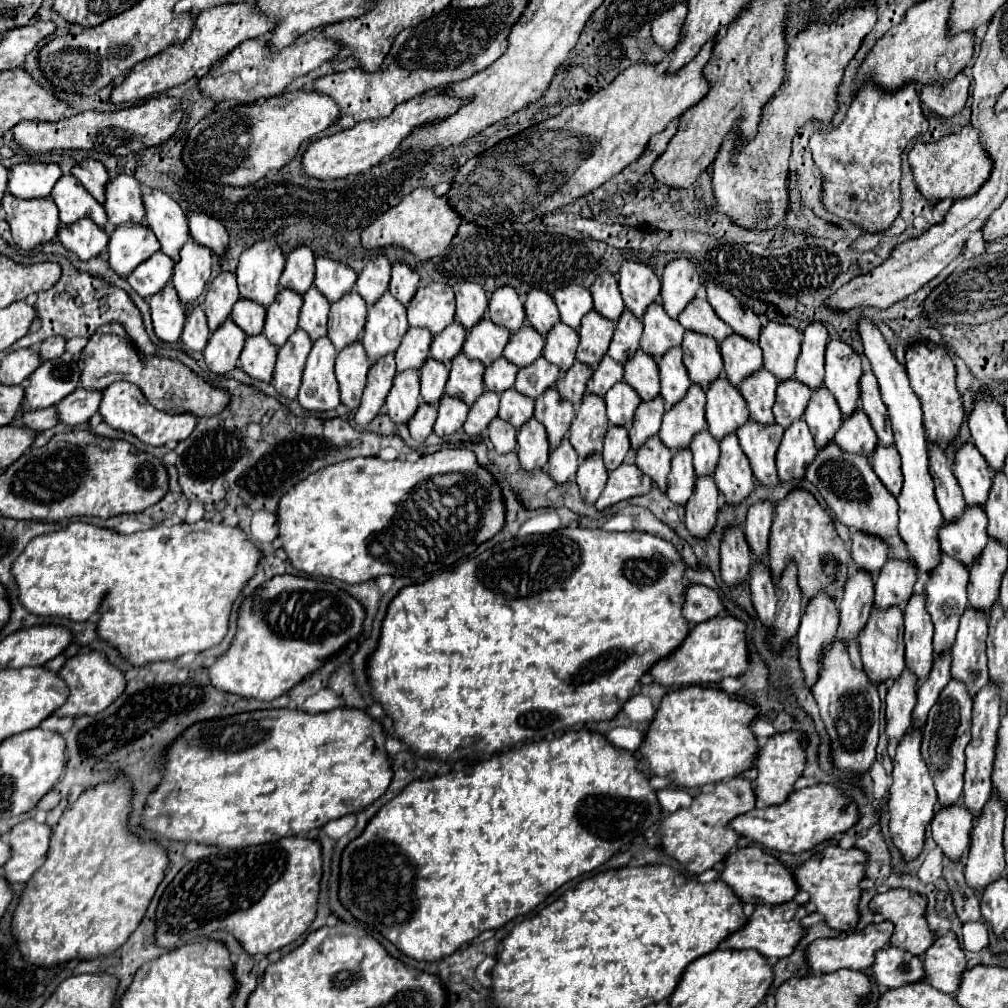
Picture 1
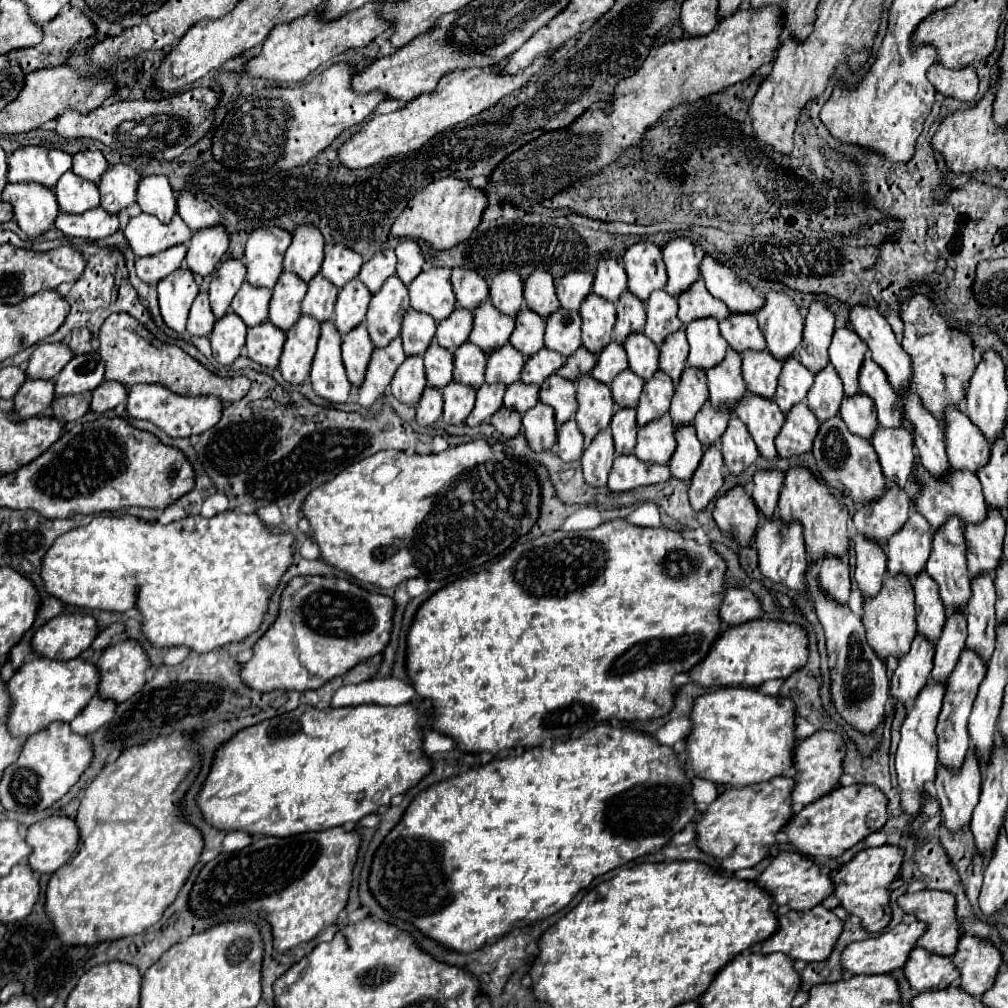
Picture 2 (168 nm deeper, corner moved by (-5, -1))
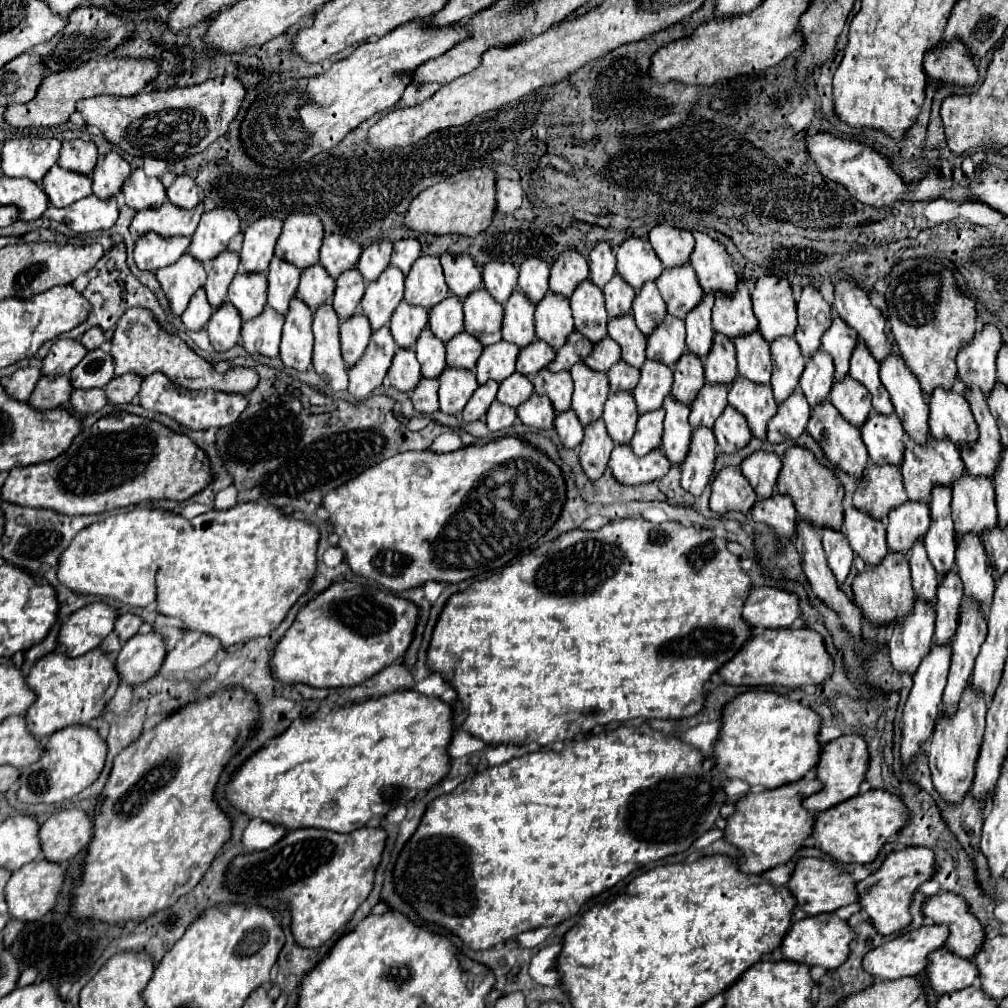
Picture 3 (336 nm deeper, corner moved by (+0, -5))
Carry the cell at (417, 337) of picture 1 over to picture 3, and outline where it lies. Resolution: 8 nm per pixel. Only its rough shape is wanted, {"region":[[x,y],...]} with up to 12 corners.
{"region":[[401,301],[391,317],[399,347],[413,347],[427,311]]}

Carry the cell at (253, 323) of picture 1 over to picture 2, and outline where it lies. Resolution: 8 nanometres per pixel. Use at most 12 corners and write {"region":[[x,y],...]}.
{"region":[[244,283],[232,311],[248,325],[268,321],[272,291]]}

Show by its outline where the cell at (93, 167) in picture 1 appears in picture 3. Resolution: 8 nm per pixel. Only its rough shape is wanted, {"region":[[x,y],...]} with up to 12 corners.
{"region":[[83,139],[63,141],[59,167],[89,175],[97,147]]}

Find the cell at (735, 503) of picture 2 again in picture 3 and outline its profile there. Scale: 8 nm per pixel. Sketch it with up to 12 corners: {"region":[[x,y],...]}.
{"region":[[723,467],[711,483],[709,507],[749,513],[757,495],[739,467]]}

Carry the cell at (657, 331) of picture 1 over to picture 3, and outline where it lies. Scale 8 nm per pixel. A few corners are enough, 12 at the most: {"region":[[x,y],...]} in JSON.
{"region":[[655,281],[633,301],[641,333],[649,335],[667,315]]}

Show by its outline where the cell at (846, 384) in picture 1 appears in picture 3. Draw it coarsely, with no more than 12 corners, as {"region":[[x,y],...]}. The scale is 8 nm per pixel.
{"region":[[835,317],[821,337],[821,349],[833,355],[835,379],[849,371],[857,331]]}

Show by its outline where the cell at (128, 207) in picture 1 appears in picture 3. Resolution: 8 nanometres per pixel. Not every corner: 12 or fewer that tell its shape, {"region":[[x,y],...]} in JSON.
{"region":[[109,151],[93,169],[93,193],[117,195],[129,163]]}

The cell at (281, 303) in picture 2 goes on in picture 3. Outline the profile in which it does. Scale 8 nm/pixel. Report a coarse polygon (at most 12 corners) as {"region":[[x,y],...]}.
{"region":[[273,257],[267,305],[287,313],[301,271]]}

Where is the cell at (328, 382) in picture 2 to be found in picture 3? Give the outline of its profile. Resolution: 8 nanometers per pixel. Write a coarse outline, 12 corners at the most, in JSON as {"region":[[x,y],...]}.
{"region":[[331,303],[313,317],[313,367],[347,389],[339,317]]}

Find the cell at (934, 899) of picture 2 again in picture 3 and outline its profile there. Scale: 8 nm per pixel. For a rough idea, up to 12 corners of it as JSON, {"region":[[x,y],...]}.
{"region":[[941,891],[923,913],[949,927],[945,947],[969,959],[985,929],[961,895]]}

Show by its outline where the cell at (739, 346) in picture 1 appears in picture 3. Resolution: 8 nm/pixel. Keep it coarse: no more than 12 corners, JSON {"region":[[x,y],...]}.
{"region":[[743,277],[715,295],[713,329],[731,339],[757,329]]}

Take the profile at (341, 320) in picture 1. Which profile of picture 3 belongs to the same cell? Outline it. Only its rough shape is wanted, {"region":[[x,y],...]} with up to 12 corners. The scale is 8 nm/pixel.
{"region":[[357,269],[337,279],[333,307],[341,321],[359,311],[365,279]]}

